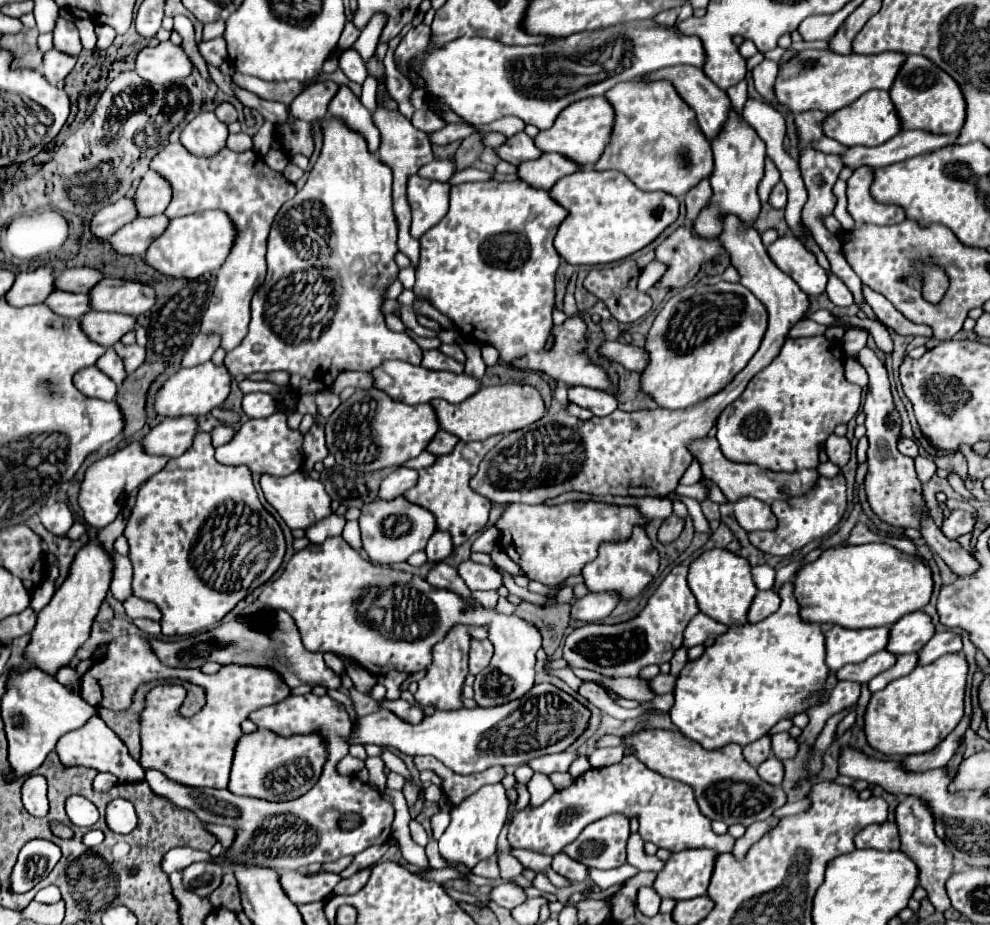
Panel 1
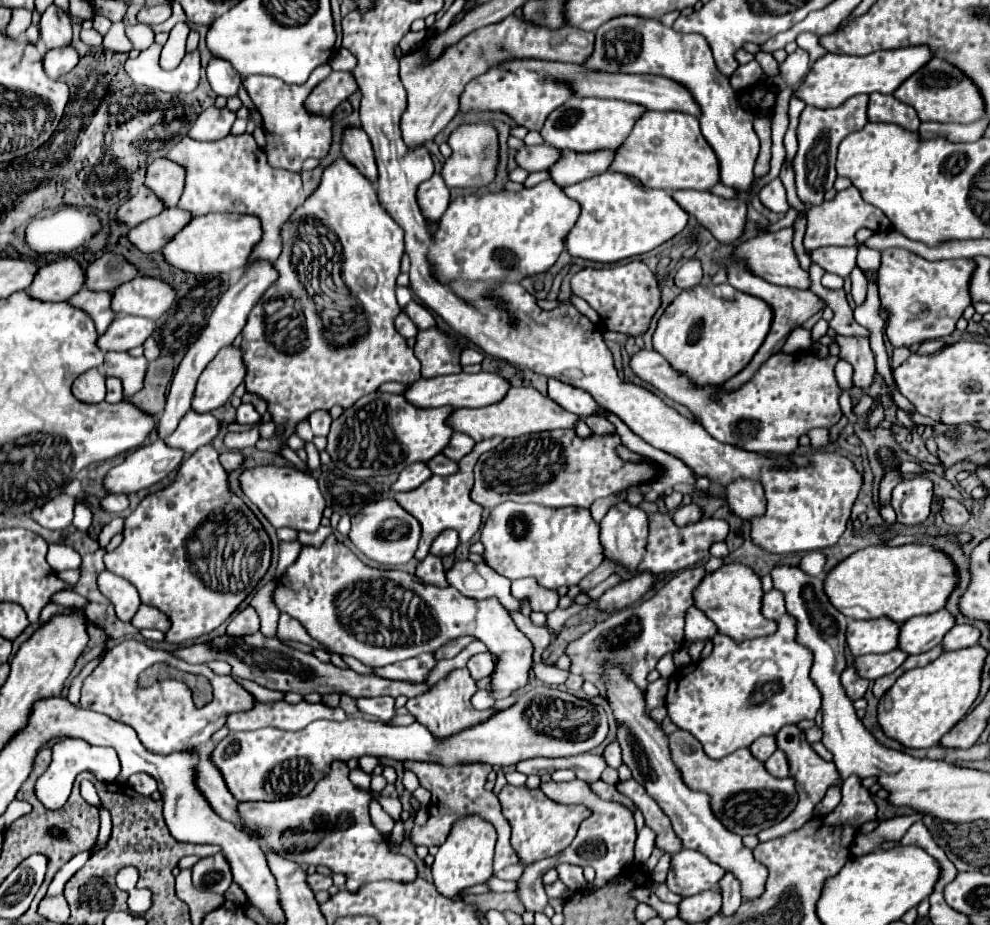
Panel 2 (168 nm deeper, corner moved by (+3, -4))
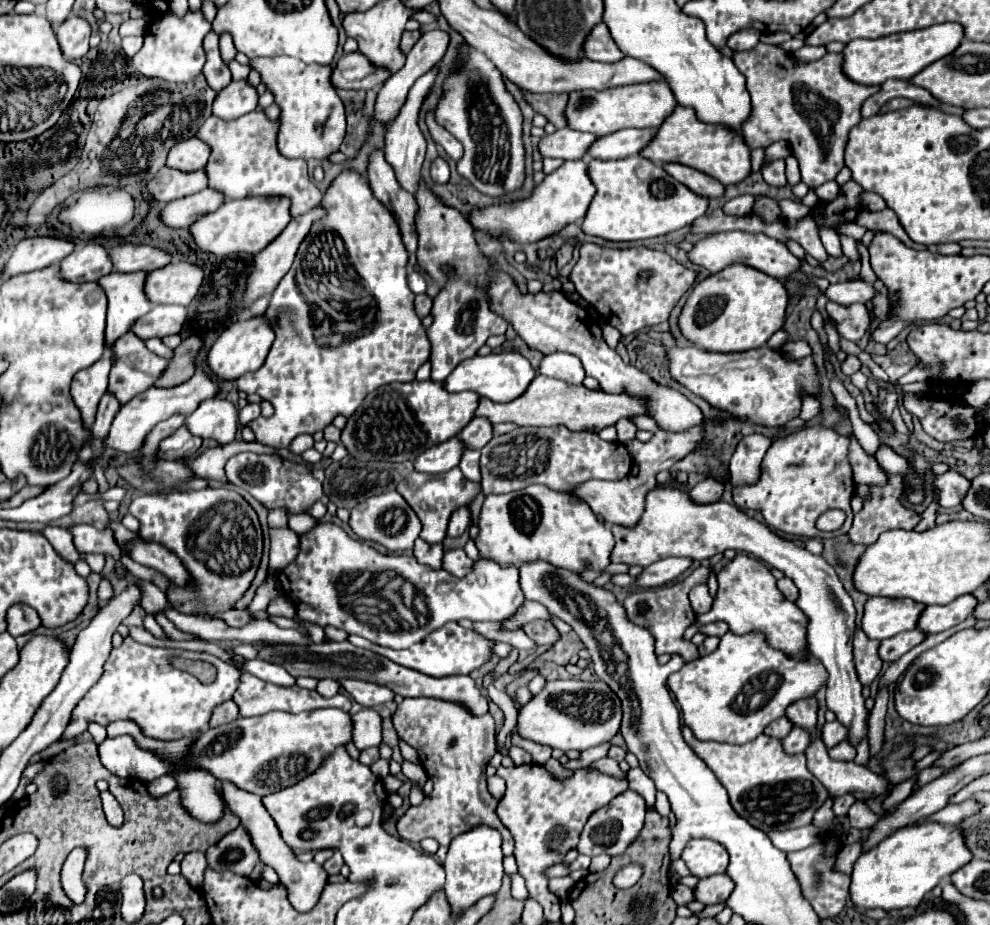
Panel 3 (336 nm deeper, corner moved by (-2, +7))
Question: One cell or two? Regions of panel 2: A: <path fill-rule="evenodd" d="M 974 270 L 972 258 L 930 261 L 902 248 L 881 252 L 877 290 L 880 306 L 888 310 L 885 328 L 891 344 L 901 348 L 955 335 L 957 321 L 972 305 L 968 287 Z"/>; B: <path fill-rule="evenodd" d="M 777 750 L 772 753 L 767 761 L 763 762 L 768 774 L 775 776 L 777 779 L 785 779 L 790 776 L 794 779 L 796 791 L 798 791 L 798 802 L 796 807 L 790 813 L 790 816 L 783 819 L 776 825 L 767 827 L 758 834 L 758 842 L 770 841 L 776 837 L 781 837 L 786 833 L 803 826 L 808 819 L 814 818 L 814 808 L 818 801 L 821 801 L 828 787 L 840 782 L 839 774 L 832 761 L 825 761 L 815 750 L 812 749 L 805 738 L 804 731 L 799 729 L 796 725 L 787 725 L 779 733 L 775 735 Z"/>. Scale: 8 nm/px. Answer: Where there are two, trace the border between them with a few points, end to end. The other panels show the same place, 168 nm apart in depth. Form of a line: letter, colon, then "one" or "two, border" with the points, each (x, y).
A: one
B: two, border (777, 750), (779, 749), (786, 758), (789, 775)

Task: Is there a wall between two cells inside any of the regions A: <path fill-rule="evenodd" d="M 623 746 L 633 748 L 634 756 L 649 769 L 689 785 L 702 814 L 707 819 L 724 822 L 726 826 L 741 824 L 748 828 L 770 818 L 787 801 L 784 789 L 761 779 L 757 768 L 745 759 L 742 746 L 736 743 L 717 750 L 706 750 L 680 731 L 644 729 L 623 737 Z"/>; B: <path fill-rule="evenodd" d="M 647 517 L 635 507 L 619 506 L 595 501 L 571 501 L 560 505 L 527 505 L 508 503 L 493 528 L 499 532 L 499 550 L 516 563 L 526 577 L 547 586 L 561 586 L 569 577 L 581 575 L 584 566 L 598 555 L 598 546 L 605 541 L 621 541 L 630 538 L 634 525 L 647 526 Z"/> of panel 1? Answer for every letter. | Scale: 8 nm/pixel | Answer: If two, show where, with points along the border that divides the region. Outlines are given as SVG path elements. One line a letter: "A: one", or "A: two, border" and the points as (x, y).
A: one
B: one

